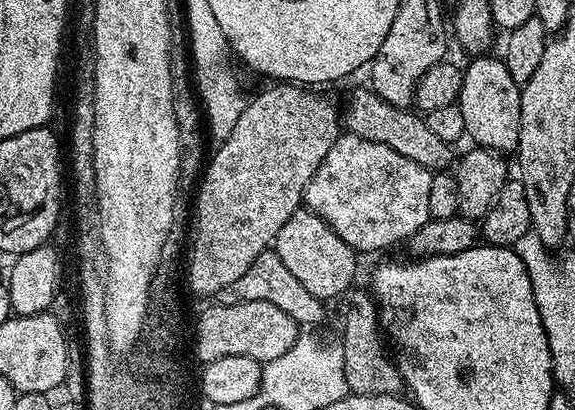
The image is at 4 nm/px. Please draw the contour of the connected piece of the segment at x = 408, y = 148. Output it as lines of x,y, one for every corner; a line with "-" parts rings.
371,88
357,90
349,98
349,107
343,110
343,126
350,134
357,134
379,144
387,144
387,148
395,148
399,156
407,160
415,160
424,170
441,172
446,169
449,161
452,163
454,147
448,142
439,140
431,128
427,128
424,117
409,108
387,104

